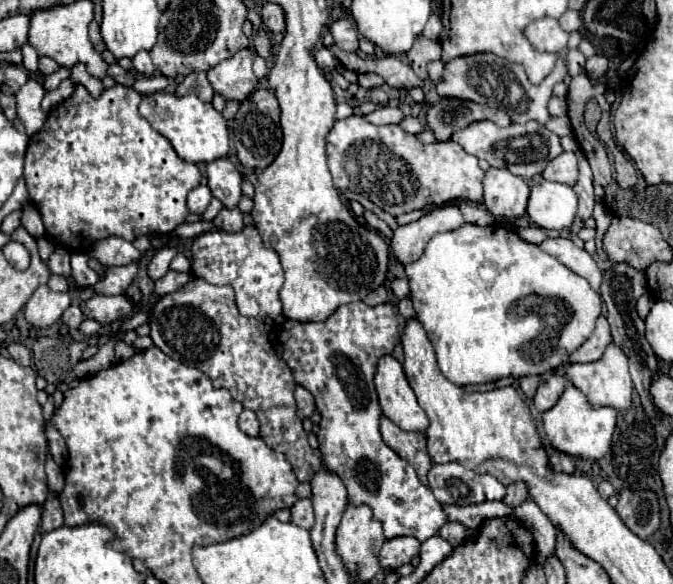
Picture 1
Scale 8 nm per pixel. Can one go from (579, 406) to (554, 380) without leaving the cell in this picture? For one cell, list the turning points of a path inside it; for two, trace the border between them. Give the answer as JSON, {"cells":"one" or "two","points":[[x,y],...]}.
{"cells":"two","points":[[543,414],[545,411],[551,409],[551,407],[554,407],[555,403],[559,401],[568,382]]}

